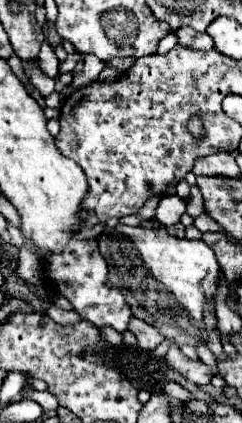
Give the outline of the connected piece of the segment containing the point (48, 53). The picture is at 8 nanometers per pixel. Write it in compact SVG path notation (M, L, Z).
M43 26L45 36L42 48L39 53L39 67L49 77L54 78L58 75L59 60L57 59L47 38L48 29Z

